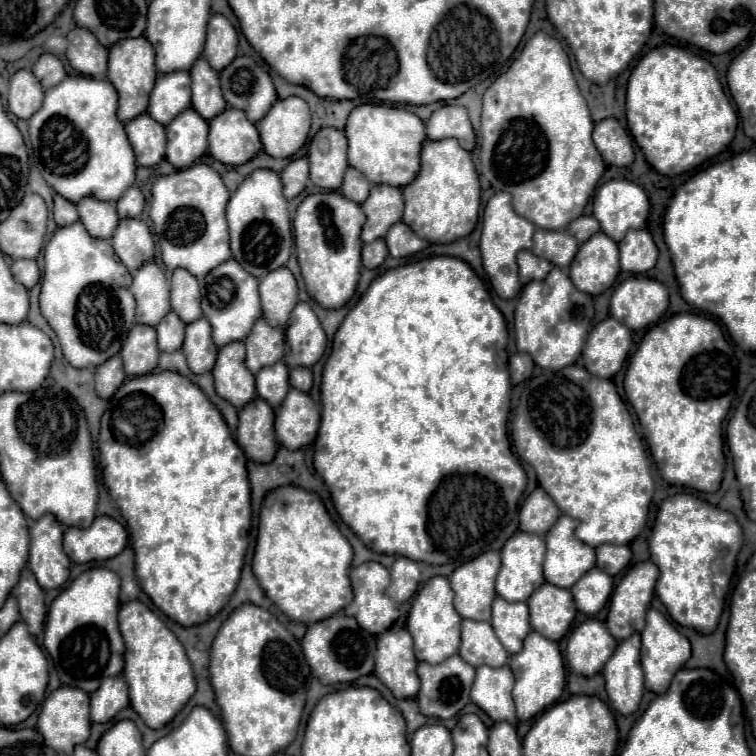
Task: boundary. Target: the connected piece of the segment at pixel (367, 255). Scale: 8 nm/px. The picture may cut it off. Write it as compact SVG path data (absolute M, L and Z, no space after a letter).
M377 239L373 243L365 243L361 257L363 257L363 267L365 269L377 269L385 261L385 257L387 257L385 241Z

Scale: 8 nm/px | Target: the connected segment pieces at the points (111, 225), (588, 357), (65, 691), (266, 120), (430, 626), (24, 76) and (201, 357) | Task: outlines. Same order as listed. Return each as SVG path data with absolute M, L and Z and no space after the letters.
M81 199L77 203L79 221L87 227L89 235L99 239L109 239L119 225L119 215L115 211L115 203L105 203L99 199Z
M605 319L587 337L581 363L593 375L611 379L621 371L629 357L631 331L615 319Z
M59 687L55 689L43 703L41 713L39 713L39 721L37 721L37 729L43 735L47 747L59 751L59 753L71 753L75 745L81 745L89 739L89 727L91 727L91 719L89 719L89 693L79 691L77 687Z
M301 97L277 99L257 125L265 153L271 157L295 155L305 145L309 121L311 113Z
M431 577L417 593L409 617L407 629L415 641L415 657L427 663L443 663L459 651L461 643L461 615L453 607L453 591L447 577Z
M27 69L17 71L11 77L9 85L9 101L7 107L19 119L29 119L43 103L43 87L35 79L35 75Z
M205 317L187 325L185 343L181 349L193 373L207 373L215 365L219 349L211 339L211 323Z

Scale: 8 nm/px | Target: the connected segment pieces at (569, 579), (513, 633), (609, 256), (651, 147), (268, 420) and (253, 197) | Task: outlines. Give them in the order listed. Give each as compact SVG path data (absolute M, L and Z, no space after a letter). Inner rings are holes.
M561 515L553 529L545 535L547 555L543 573L549 583L571 589L581 575L595 567L595 549L575 537L577 519Z
M495 597L491 625L507 653L515 655L515 651L521 651L523 639L531 631L527 603L509 603L501 597Z
M593 235L587 243L583 243L569 267L569 277L589 295L599 295L607 291L619 275L619 249L617 243L603 235Z
M673 45L651 49L633 69L627 85L626 117L629 131L643 149L645 159L653 165L653 169L669 177L691 173L701 167L707 169L709 161L733 141L739 123L731 101L721 89L715 67L709 61Z
M255 397L239 411L237 443L251 461L269 463L275 457L277 441L273 429L275 413L265 399Z
M257 169L239 185L227 205L227 223L233 259L239 261L247 273L261 277L287 263L293 247L291 219L287 211L287 199L283 199L281 191L281 179L275 171Z

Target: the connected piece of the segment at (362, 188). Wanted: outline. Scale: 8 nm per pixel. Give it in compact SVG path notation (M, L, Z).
M349 167L345 173L345 181L341 185L341 193L355 203L363 203L363 199L367 199L369 195L369 189L371 189L371 183L367 181L367 177L357 169Z

